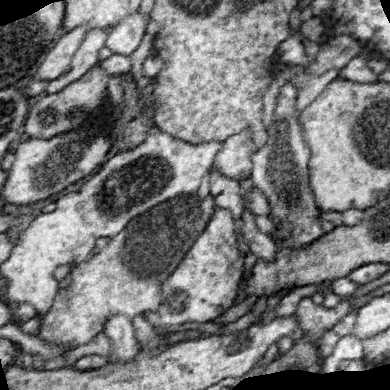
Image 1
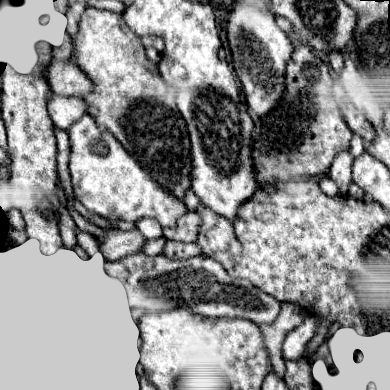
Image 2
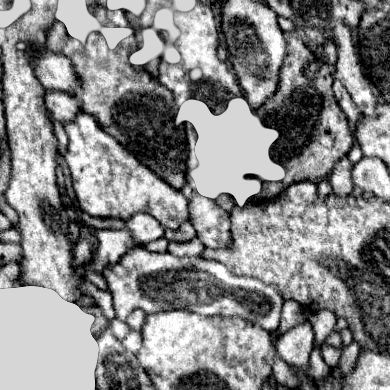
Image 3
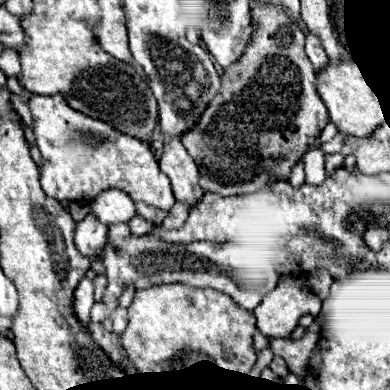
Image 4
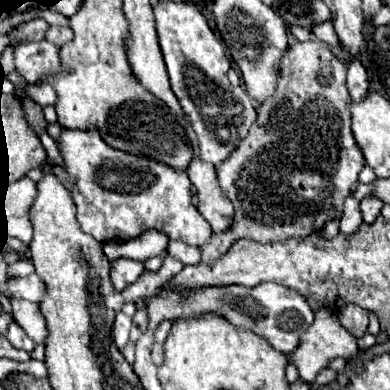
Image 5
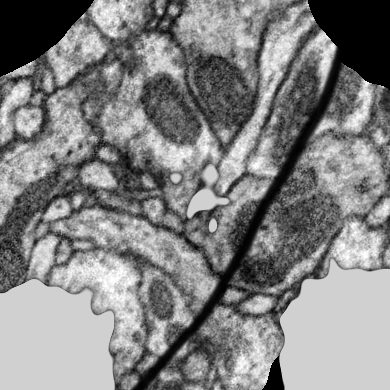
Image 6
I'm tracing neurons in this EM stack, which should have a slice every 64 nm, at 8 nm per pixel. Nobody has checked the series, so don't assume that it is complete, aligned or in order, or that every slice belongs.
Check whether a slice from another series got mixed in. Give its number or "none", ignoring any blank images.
none

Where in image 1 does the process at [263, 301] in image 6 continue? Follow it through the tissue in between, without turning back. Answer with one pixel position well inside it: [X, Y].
[117, 63]

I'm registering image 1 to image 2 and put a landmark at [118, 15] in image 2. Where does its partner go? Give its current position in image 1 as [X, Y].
[43, 318]

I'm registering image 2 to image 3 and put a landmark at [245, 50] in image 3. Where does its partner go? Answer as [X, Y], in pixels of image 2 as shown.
[245, 50]

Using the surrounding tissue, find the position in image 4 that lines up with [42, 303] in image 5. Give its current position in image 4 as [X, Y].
[7, 267]

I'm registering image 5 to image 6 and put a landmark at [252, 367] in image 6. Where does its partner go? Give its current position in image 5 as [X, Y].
[387, 275]

